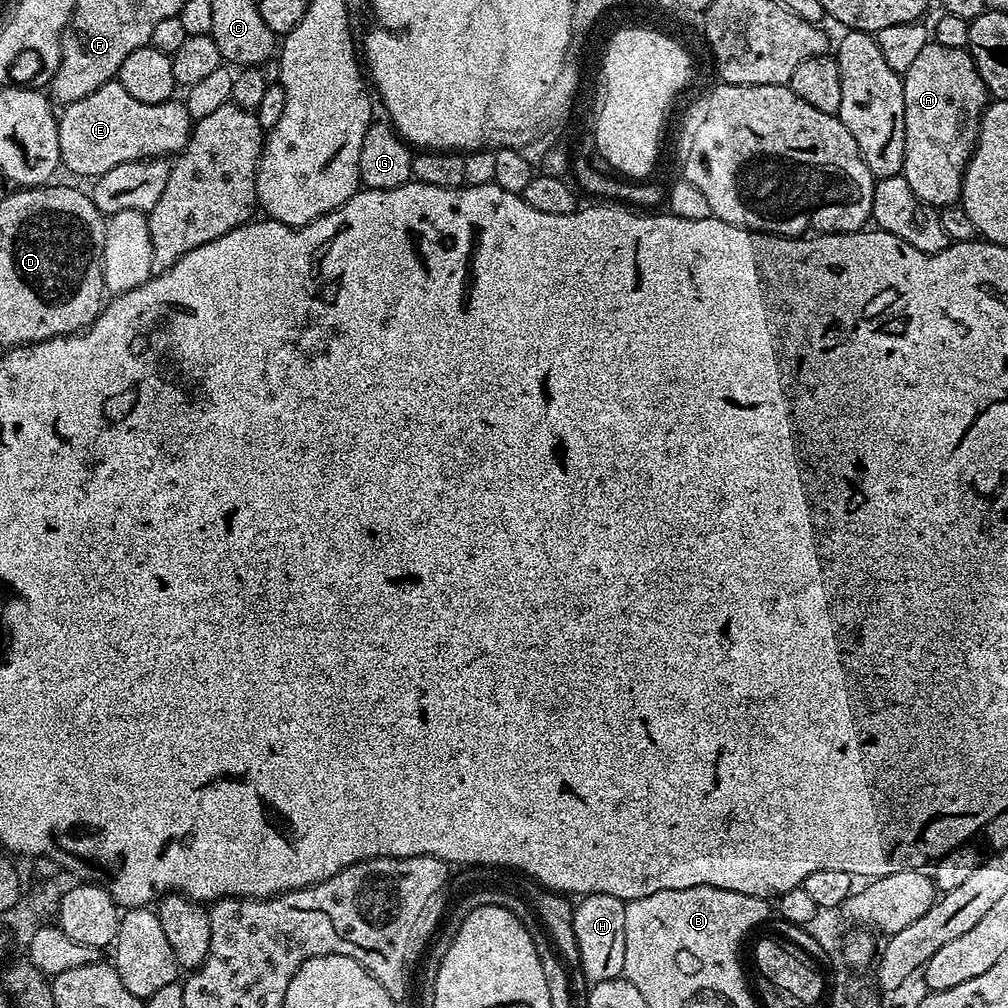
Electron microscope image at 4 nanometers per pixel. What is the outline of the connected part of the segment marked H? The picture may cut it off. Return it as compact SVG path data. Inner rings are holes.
M590 894L581 896L574 904L574 938L578 938L578 954L580 955L579 971L584 973L585 981L597 984L607 980L615 980L624 971L626 958L626 910L625 901L614 898L610 894Z

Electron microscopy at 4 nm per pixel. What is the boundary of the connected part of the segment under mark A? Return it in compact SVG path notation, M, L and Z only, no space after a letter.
M935 42L922 46L918 58L914 58L910 70L903 73L902 79L906 102L906 146L902 175L906 182L910 182L910 190L922 203L939 210L960 199L964 171L968 169L968 160L976 149L977 138L980 137L980 120L984 117L984 109L990 103L988 88L982 82L967 48L942 46Z

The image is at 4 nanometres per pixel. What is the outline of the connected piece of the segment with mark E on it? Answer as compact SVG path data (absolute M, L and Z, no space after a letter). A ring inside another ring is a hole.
M119 82L103 84L94 94L63 105L57 122L60 163L76 176L95 178L114 170L114 166L122 166L122 162L172 158L186 146L193 123L179 99L157 104L138 102Z

